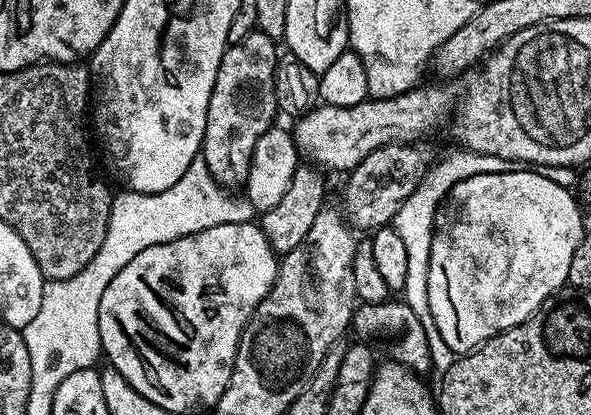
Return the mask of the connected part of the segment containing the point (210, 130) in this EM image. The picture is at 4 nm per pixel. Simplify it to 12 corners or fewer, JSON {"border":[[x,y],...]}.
{"border":[[255,28],[216,72],[200,156],[245,187],[279,117],[275,39]]}

